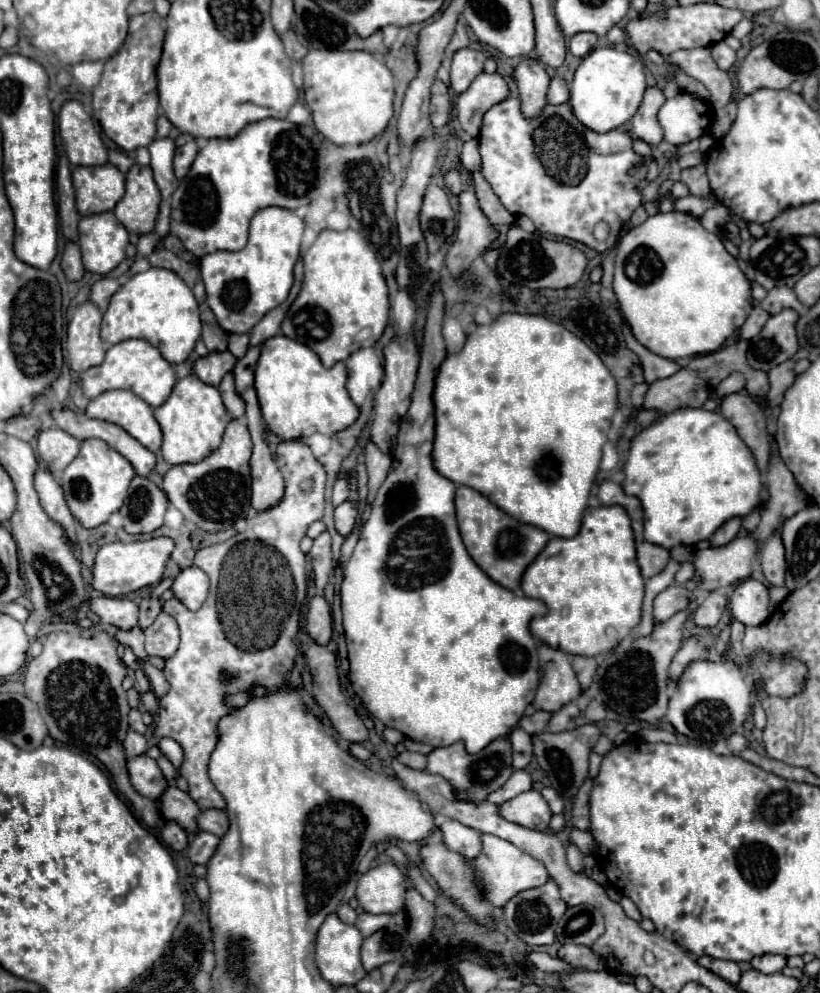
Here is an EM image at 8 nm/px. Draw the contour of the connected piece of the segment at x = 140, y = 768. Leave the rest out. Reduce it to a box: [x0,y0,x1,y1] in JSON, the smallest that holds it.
[127,755,167,799]

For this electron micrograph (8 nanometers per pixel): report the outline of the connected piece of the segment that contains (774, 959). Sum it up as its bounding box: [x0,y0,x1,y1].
[751,955,787,973]

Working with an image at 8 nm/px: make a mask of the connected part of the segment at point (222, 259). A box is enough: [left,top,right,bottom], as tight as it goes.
[199,207,305,333]

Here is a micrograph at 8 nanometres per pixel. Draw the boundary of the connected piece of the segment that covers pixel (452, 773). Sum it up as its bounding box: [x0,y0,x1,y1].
[425,739,513,805]

